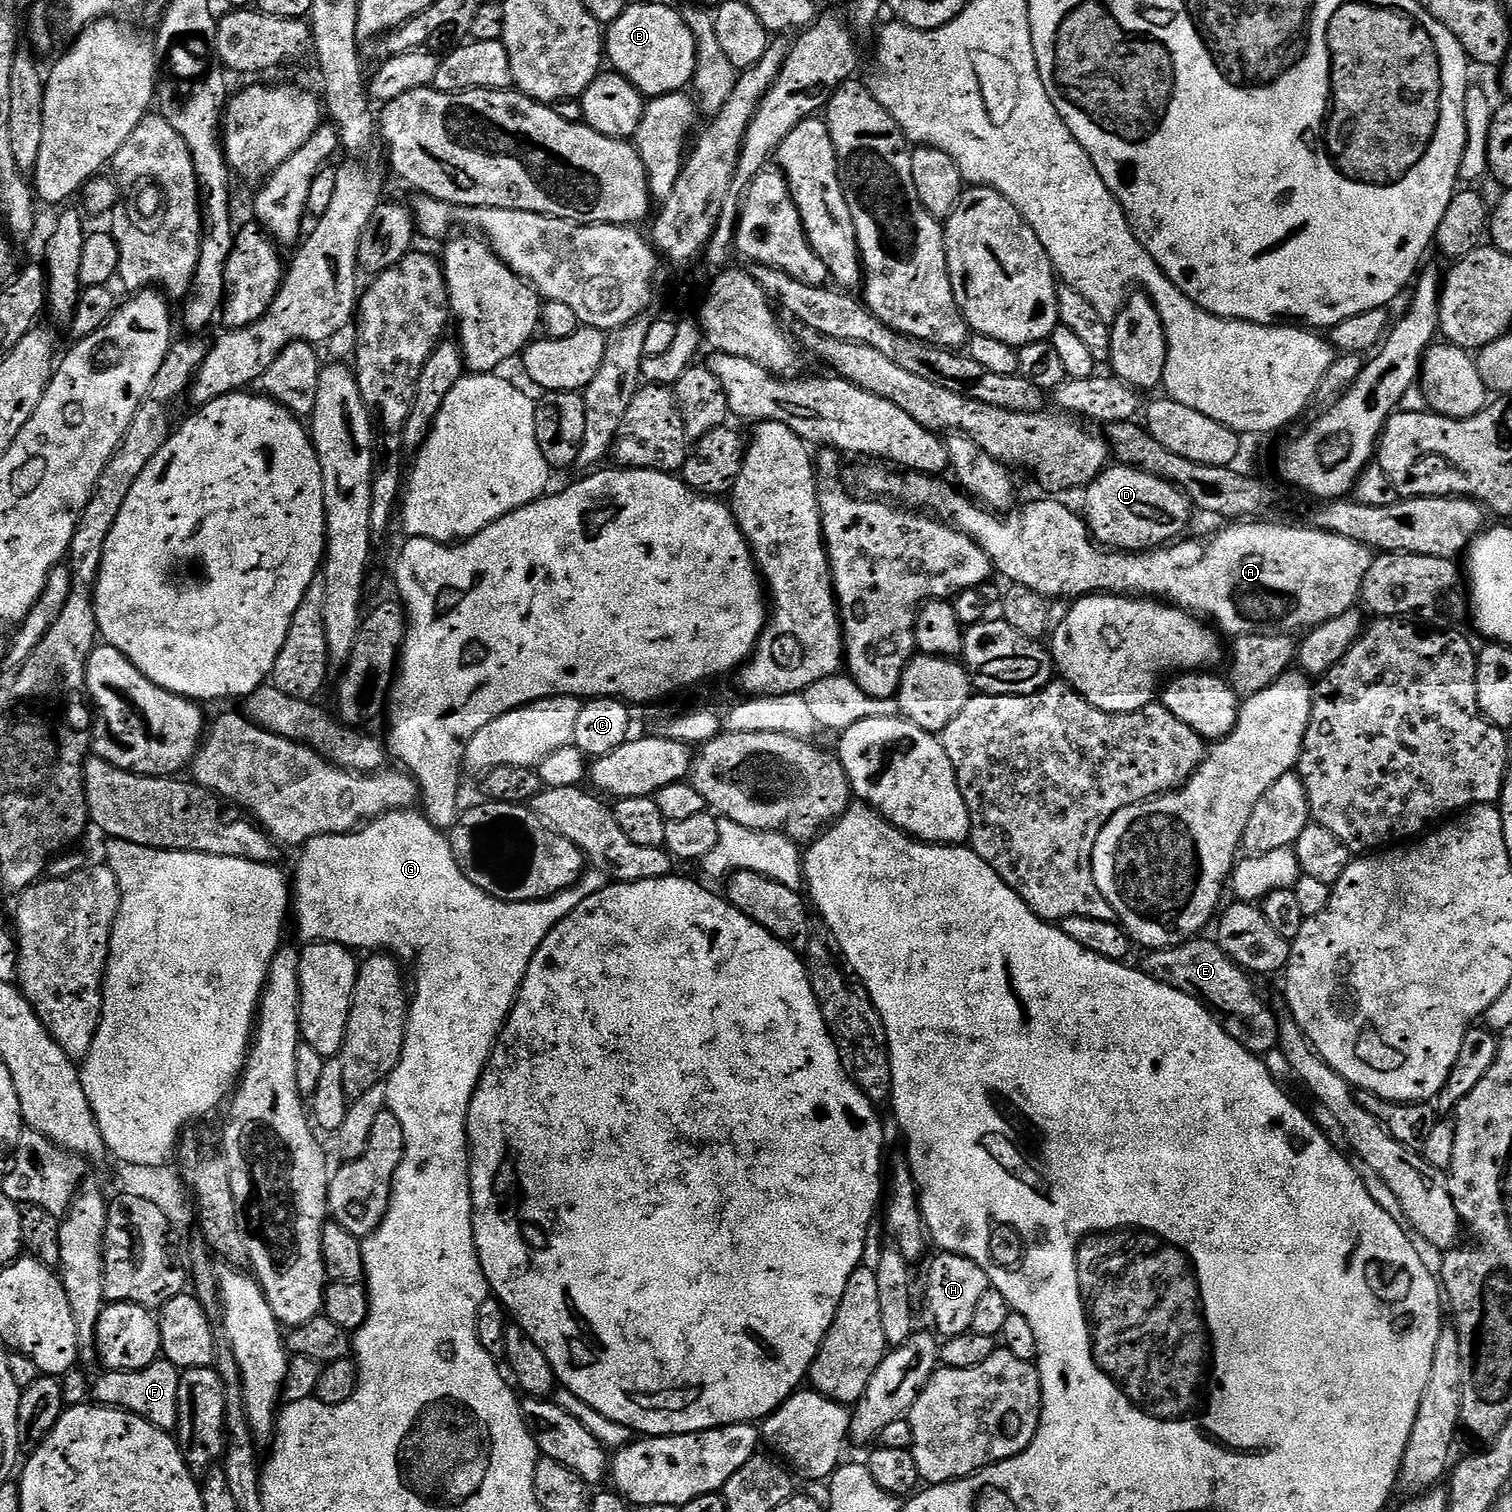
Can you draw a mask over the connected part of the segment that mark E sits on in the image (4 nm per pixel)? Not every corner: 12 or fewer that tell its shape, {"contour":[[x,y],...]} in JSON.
{"contour":[[1215,939],[1147,953],[1146,971],[1194,998],[1247,1052],[1279,1045],[1257,981]]}

